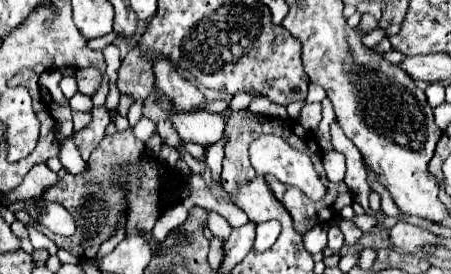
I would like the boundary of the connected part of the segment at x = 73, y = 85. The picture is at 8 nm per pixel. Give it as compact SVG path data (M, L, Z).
M74 75L64 76L59 82L59 87L63 94L70 99L78 91L76 77Z

